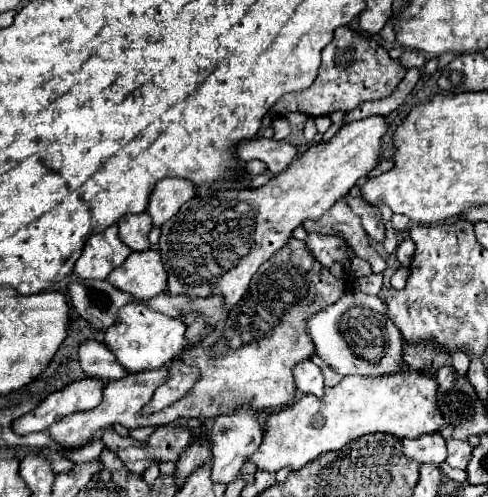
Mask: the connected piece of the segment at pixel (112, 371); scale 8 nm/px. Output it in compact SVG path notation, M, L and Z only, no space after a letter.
M84 341L80 345L80 367L88 377L100 381L116 381L126 377L126 369L118 363L110 349L98 341Z

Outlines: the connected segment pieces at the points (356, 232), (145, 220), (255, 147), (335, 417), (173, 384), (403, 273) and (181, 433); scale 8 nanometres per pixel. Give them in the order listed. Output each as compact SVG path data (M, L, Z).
M344 199L326 213L326 217L320 217L318 221L304 221L302 227L306 233L330 233L336 237L342 237L348 241L348 245L354 249L356 257L366 259L374 273L382 273L386 269L386 261L380 257L376 249L370 244L366 231L362 229L362 223L358 221L358 215L354 215Z
M148 211L138 213L138 215L124 215L118 221L120 227L120 239L132 249L132 251L148 251L150 241L148 241L148 231L152 229L152 219Z
M256 137L256 139L246 139L240 141L234 149L236 159L244 165L250 159L260 159L268 165L268 169L276 175L282 173L284 169L288 169L288 165L292 163L294 155L296 155L296 147L292 147L286 141L274 141L274 139L264 139L264 137Z
M402 371L390 377L344 377L336 387L326 387L322 399L304 395L294 405L268 415L264 439L250 457L258 471L274 473L282 467L302 469L322 453L338 451L346 443L368 433L390 433L398 439L414 439L446 427L436 409L436 379L416 371Z
M176 357L170 361L170 373L168 373L168 379L164 381L164 385L160 385L150 403L142 409L142 415L152 415L156 411L162 411L164 407L180 401L182 397L188 395L190 387L198 381L200 377L200 369L198 367L192 367L192 365L186 365L182 361L182 357Z
M400 267L391 277L391 286L396 290L402 290L406 286L408 276L409 268Z
M176 419L176 421L168 423L168 425L158 425L156 431L148 437L146 443L140 443L140 441L136 441L136 439L132 439L132 437L116 435L112 427L104 429L104 431L100 433L100 439L102 439L102 443L104 443L106 449L112 449L112 451L122 459L122 463L126 465L126 469L128 469L130 473L138 473L138 475L142 475L142 473L144 473L152 463L176 461L176 459L180 457L182 449L190 443L192 435L190 435L188 419Z

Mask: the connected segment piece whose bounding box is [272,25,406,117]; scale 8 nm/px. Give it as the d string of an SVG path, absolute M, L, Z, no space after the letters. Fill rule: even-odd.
M348 25L338 27L330 45L322 51L322 65L318 69L316 81L302 91L286 93L272 105L274 115L286 115L290 111L304 113L308 117L320 117L330 113L318 111L352 111L364 101L378 101L392 95L400 81L404 78L406 70L398 60L392 59L388 51L378 45L374 39L352 31Z

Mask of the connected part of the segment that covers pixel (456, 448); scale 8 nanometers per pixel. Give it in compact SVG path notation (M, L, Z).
M448 439L446 445L448 445L446 463L450 467L456 467L456 469L466 469L466 465L470 461L470 453L472 453L470 443L468 441L458 441L458 439Z

